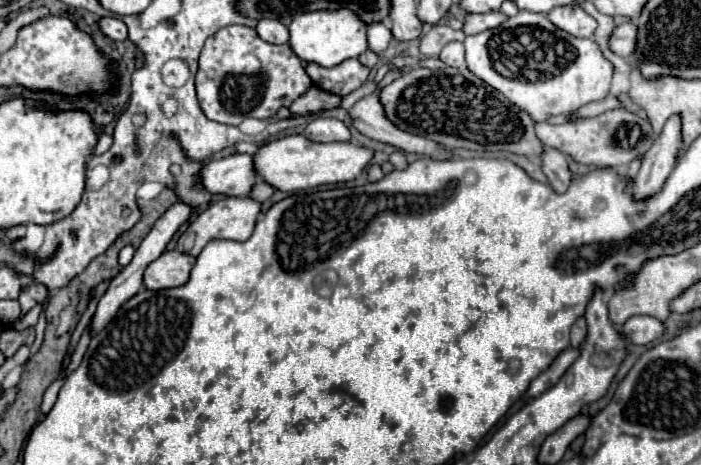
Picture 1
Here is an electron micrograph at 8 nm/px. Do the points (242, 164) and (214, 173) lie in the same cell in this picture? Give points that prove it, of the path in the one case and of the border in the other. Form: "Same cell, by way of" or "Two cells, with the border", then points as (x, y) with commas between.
Same cell, by way of (214, 169)

